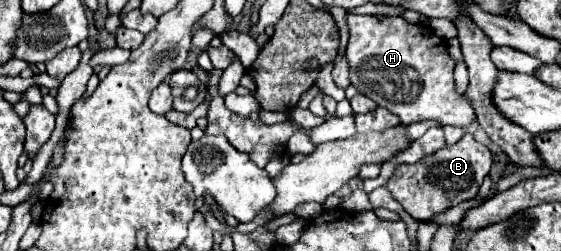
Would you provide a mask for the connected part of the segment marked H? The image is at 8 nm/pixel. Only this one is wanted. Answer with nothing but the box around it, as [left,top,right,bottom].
[346,16,476,126]

